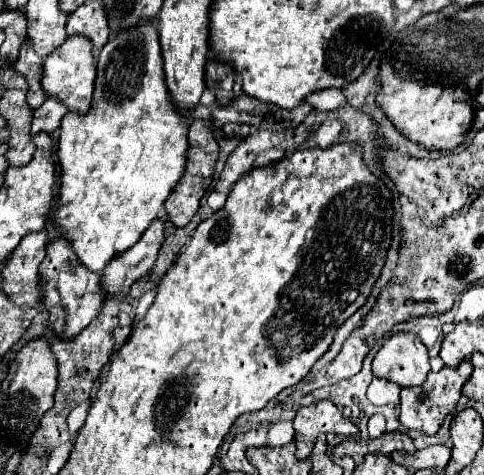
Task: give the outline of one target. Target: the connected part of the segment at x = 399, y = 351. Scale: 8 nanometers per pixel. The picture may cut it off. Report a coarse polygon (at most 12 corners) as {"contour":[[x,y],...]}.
{"contour":[[416,333],[392,335],[372,373],[400,387],[422,385],[430,371]]}

